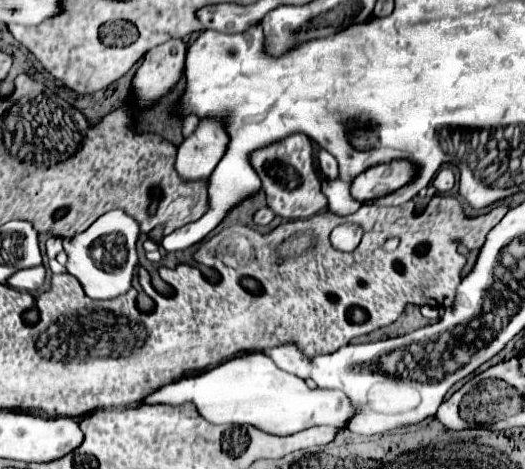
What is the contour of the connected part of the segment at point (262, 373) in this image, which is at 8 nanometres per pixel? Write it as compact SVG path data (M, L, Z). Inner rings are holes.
M245 353L239 357L233 357L213 369L207 369L199 375L189 375L179 381L167 383L155 393L145 397L145 403L169 403L169 405L183 405L185 401L195 403L197 411L209 421L209 423L229 423L229 425L253 425L269 435L293 435L297 431L303 431L313 425L333 425L333 427L345 427L347 417L351 417L351 405L343 391L339 389L311 389L303 379L299 379L293 373L287 373L279 369L265 353Z

